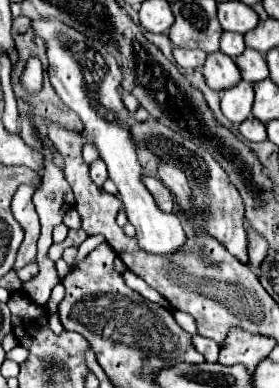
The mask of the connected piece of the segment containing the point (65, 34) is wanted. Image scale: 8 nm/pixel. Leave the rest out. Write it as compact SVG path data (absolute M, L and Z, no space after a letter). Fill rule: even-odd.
M42 17L32 21L32 31L46 43L48 55L48 77L58 97L68 105L84 123L86 139L98 149L100 159L108 165L110 179L118 187L118 195L126 207L128 221L136 227L136 239L148 253L168 255L178 251L186 243L186 233L180 219L174 213L158 209L152 193L142 183L142 165L136 157L136 145L130 135L130 113L122 103L120 83L122 71L114 61L114 55L106 51L96 39L88 39L76 29L62 25L54 17ZM100 55L100 65L98 65Z

